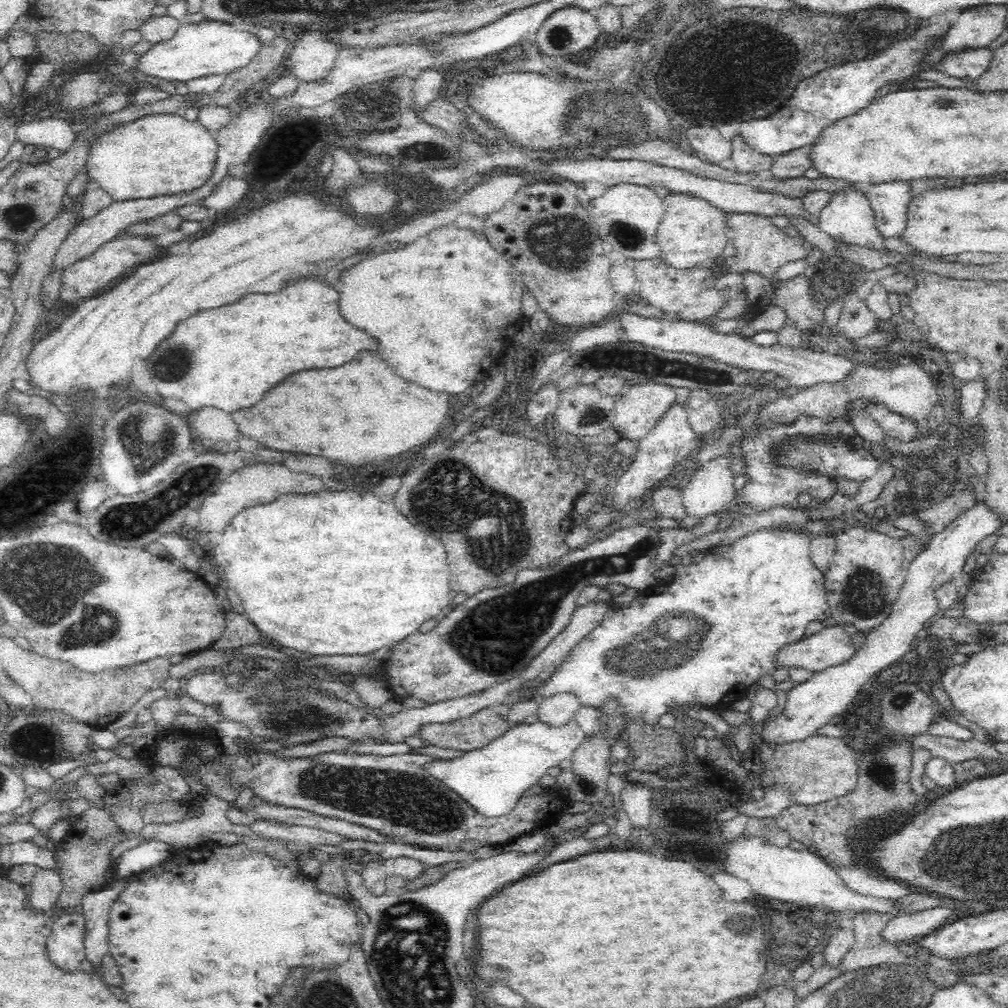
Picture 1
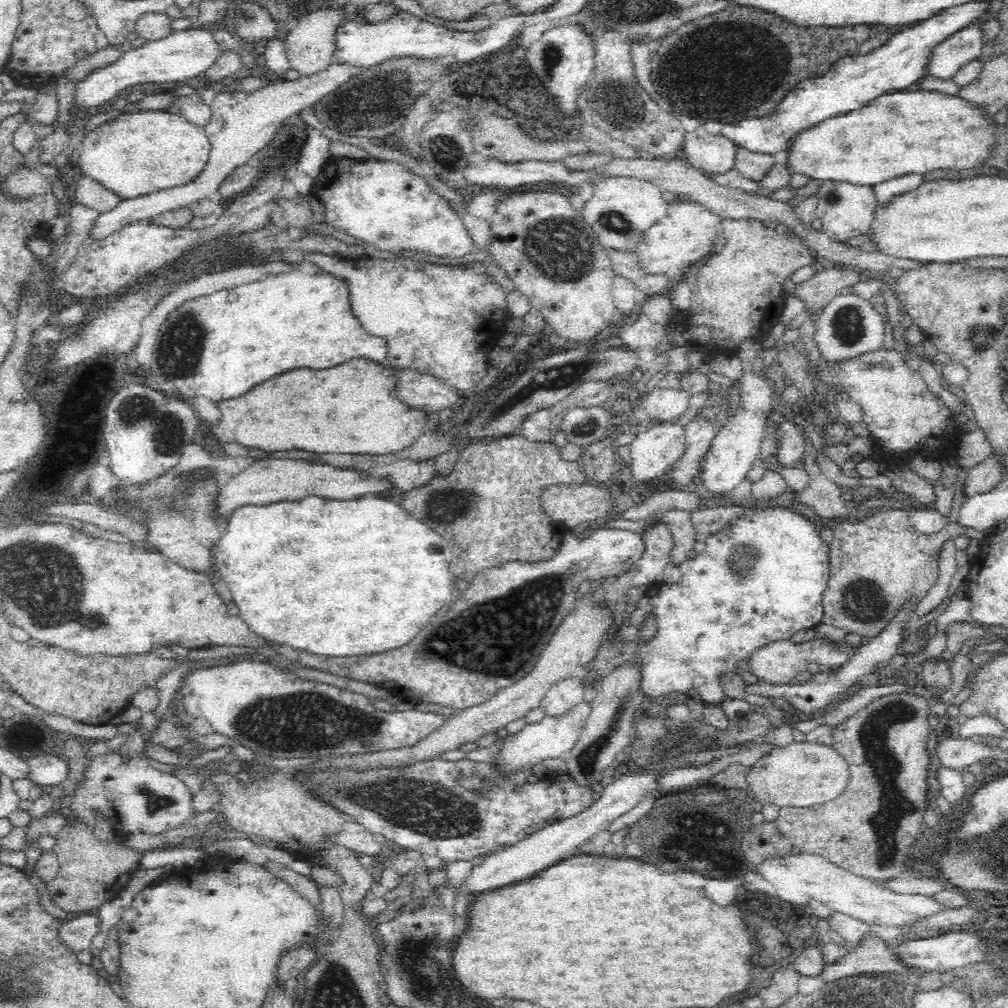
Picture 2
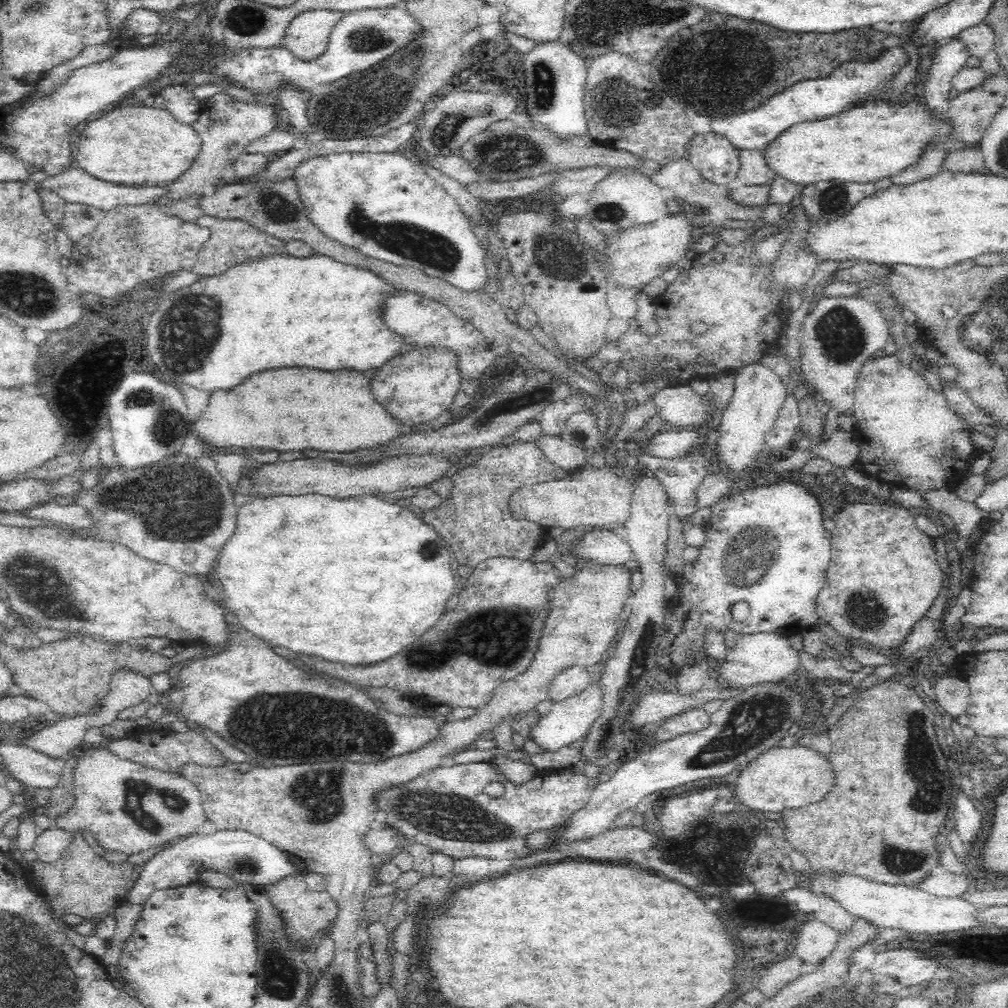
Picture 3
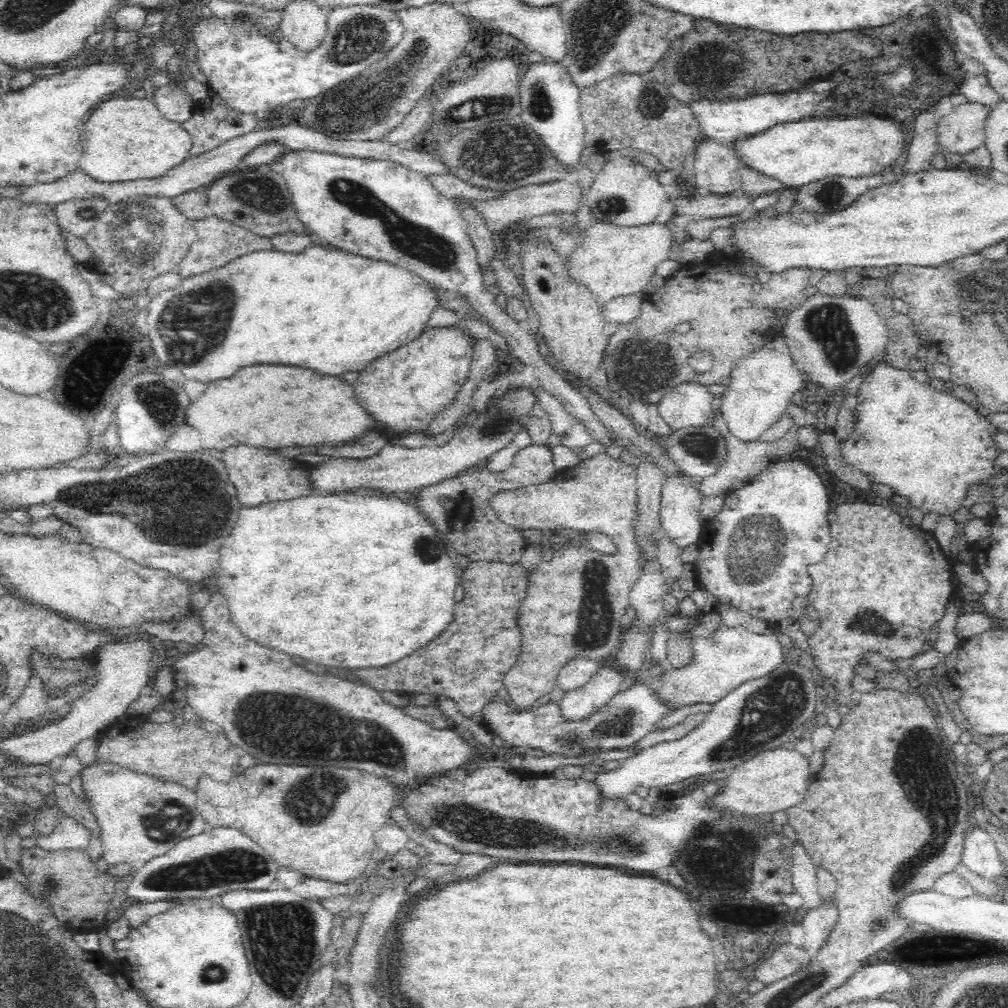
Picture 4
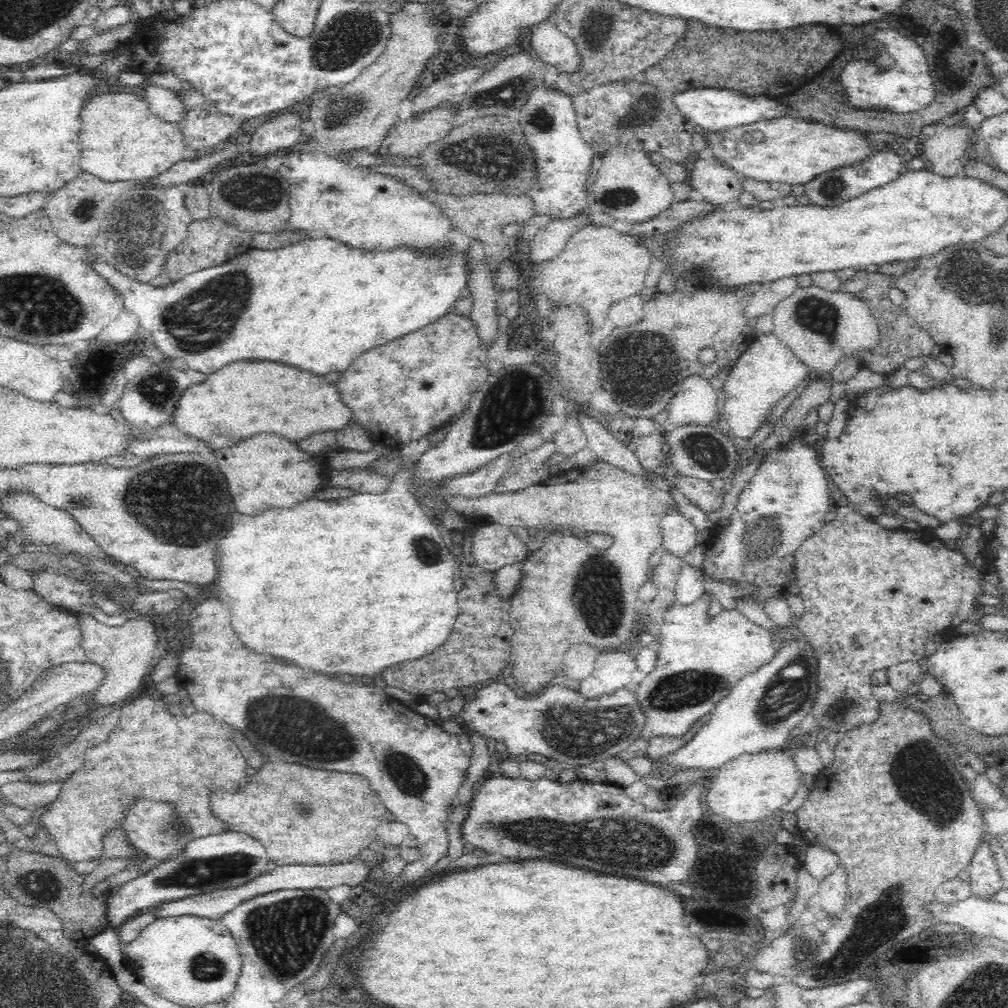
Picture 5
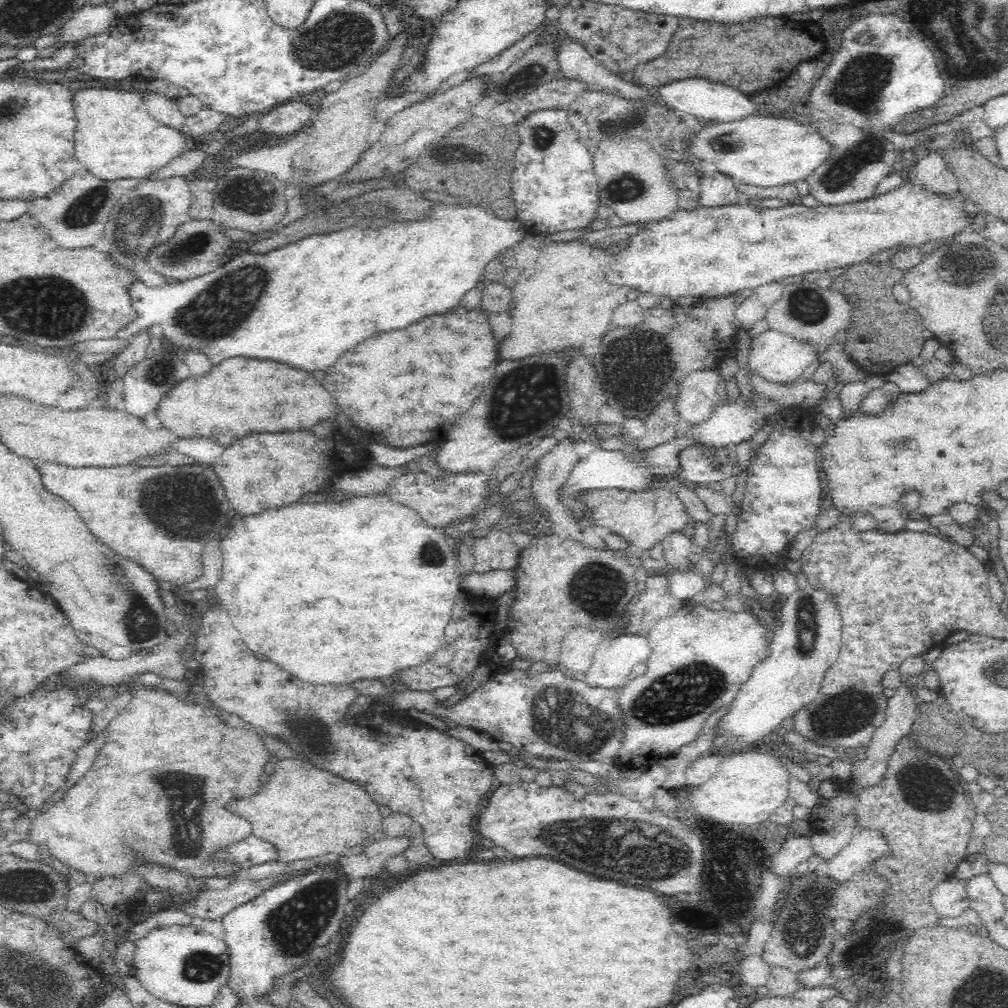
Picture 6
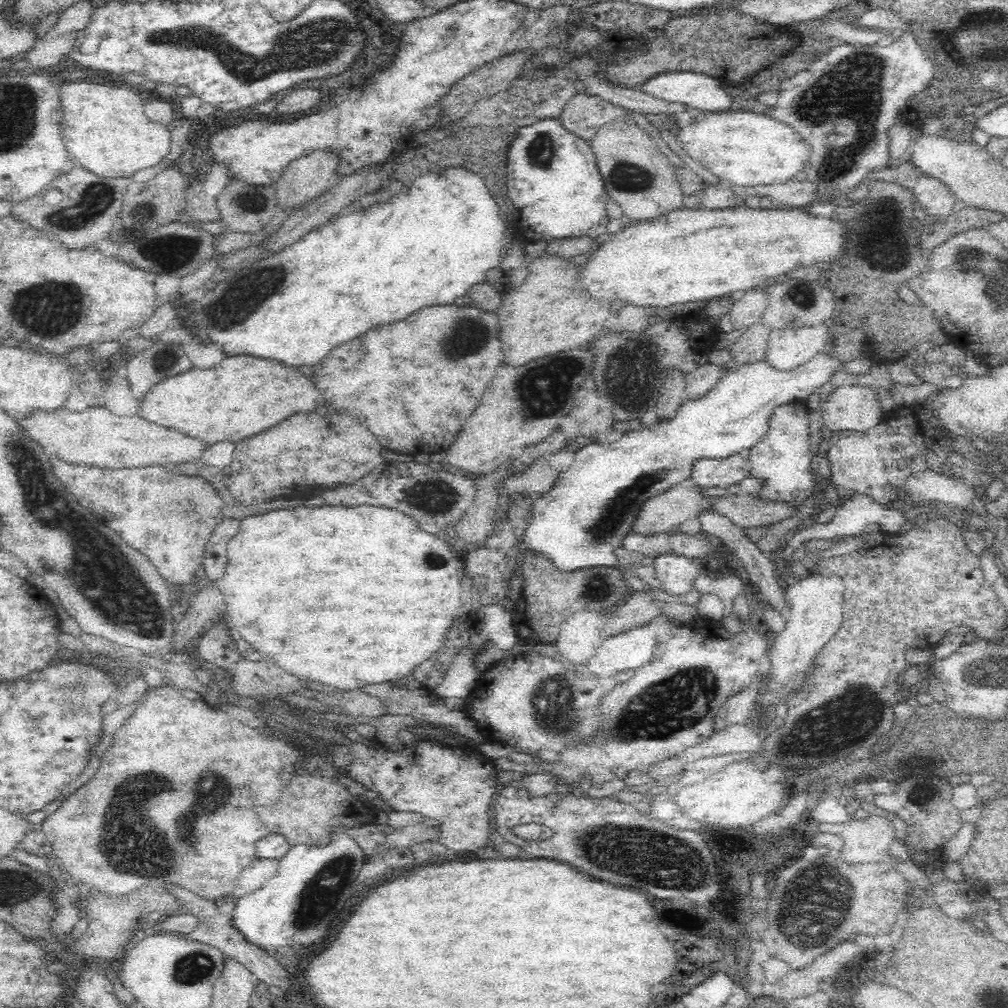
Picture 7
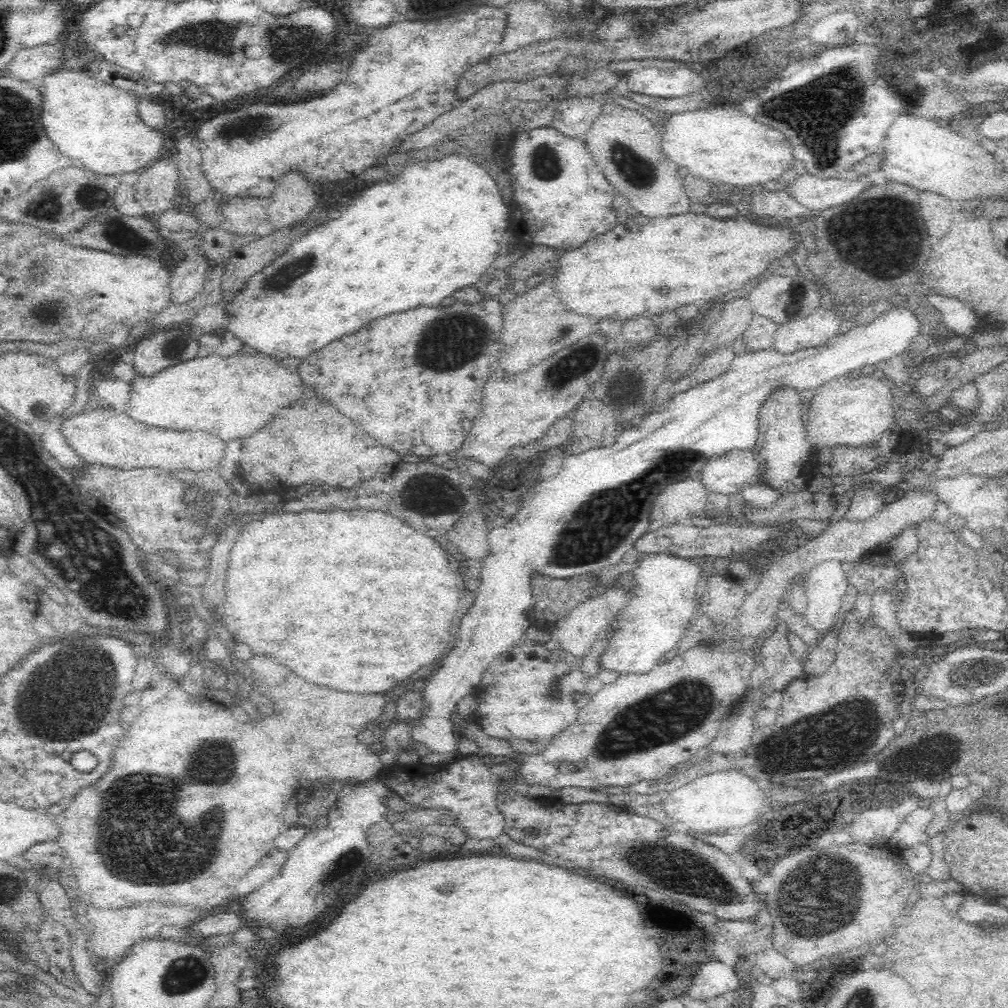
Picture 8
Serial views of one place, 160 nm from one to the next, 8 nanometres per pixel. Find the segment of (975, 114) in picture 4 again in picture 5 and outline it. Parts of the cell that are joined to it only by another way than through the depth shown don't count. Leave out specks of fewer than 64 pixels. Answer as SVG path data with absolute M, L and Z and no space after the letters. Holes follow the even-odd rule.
M941 122L933 128L933 134L925 137L922 144L923 169L942 179L961 176L963 160L971 154L975 133L962 125L946 126Z

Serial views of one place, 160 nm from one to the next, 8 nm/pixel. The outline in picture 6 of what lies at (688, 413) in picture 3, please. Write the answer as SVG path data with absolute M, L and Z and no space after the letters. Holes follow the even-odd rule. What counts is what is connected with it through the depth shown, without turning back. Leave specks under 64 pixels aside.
M716 370L691 371L682 382L677 396L678 416L689 425L708 419L718 401L720 376Z

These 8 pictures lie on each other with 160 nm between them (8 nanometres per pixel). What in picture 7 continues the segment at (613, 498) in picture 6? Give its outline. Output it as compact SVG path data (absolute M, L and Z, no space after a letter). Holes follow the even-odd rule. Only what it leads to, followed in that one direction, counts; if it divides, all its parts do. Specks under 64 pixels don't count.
M690 482L675 484L650 499L642 506L632 532L651 535L674 531L679 524L698 518L702 512L701 490Z

